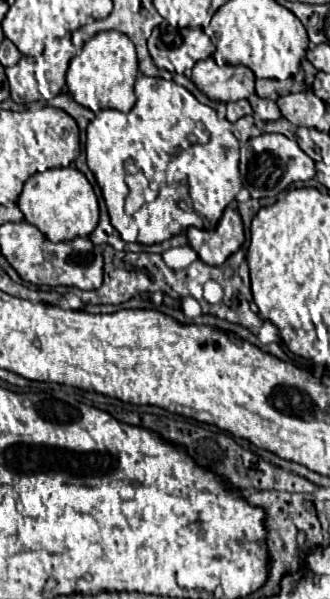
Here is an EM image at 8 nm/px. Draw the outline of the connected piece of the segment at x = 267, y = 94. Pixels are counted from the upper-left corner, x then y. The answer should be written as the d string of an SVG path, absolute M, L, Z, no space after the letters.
M257 80L255 82L255 92L259 98L269 98L277 100L281 94L287 94L291 88L291 82L277 82L277 80Z

